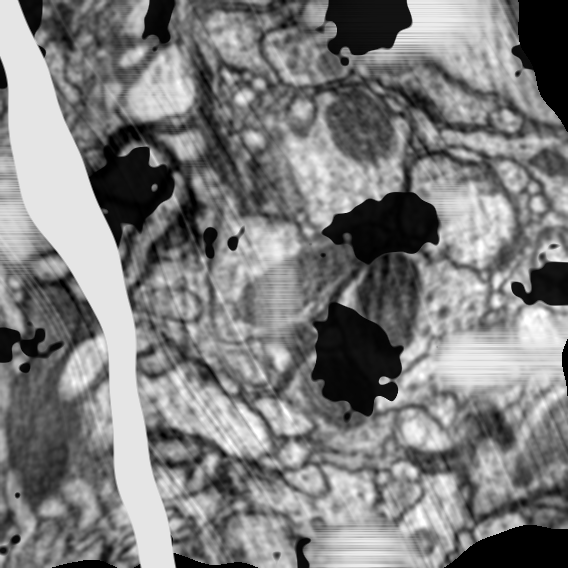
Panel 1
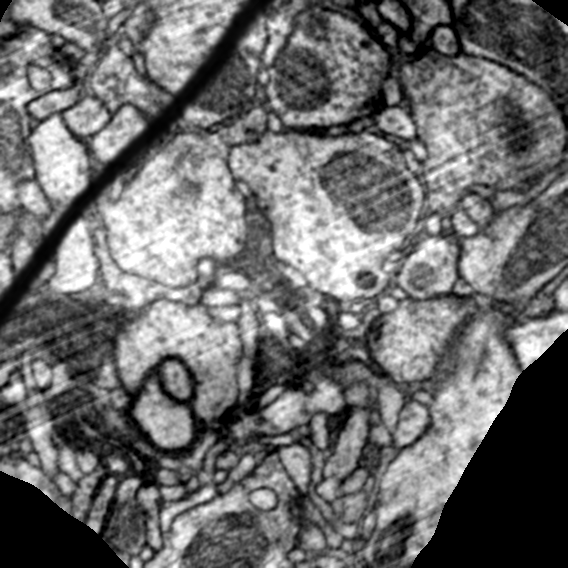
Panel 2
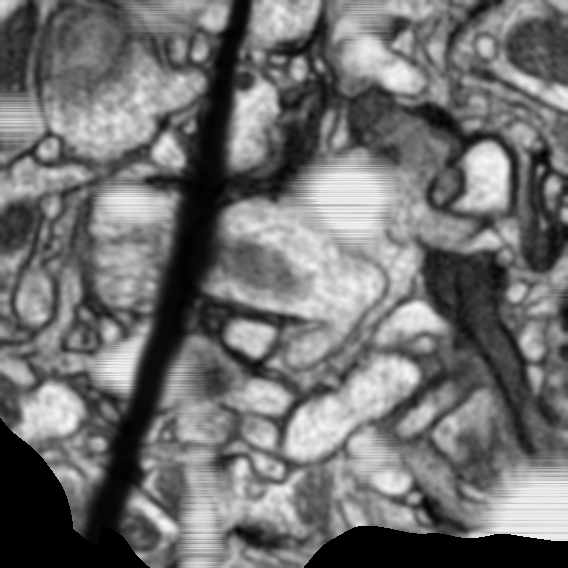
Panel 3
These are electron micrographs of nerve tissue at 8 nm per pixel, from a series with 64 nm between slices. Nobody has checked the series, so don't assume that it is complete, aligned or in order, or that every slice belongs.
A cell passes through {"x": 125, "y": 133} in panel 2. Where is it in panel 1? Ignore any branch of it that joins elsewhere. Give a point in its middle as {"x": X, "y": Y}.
{"x": 285, "y": 420}

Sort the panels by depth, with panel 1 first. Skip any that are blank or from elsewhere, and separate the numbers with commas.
1, 3, 2

